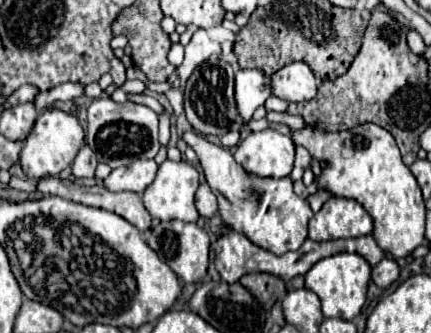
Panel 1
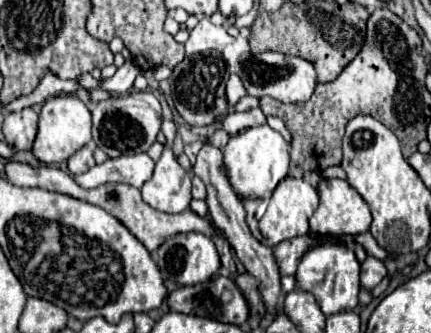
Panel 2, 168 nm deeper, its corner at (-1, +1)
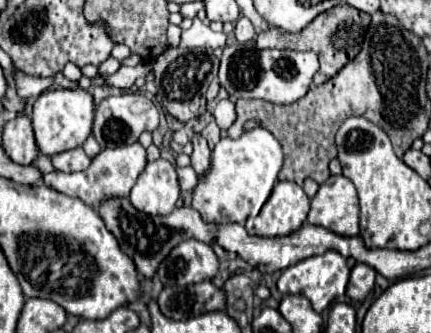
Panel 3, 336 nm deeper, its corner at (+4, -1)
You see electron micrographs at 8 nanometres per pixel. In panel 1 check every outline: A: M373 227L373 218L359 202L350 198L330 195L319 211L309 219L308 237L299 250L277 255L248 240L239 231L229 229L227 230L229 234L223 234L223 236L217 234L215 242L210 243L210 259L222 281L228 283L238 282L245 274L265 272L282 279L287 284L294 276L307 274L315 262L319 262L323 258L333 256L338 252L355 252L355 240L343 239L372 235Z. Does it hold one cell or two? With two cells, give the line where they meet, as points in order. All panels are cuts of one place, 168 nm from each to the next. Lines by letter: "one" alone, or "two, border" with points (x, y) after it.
A: two, border (307, 237), (317, 241), (343, 238)

